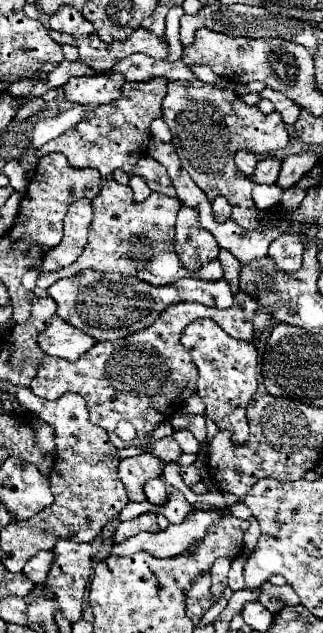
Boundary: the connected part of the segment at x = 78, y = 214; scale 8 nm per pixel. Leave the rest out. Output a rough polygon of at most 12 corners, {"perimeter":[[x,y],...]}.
{"perimeter":[[72,202],[64,216],[64,238],[48,250],[42,270],[76,262],[88,242],[92,206]]}

